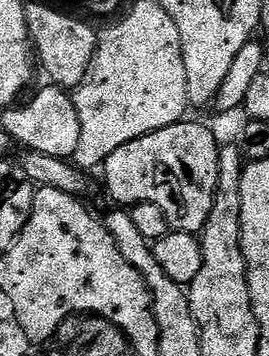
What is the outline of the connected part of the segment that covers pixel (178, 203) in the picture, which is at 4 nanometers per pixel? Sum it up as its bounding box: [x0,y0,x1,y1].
[105,119,222,234]

